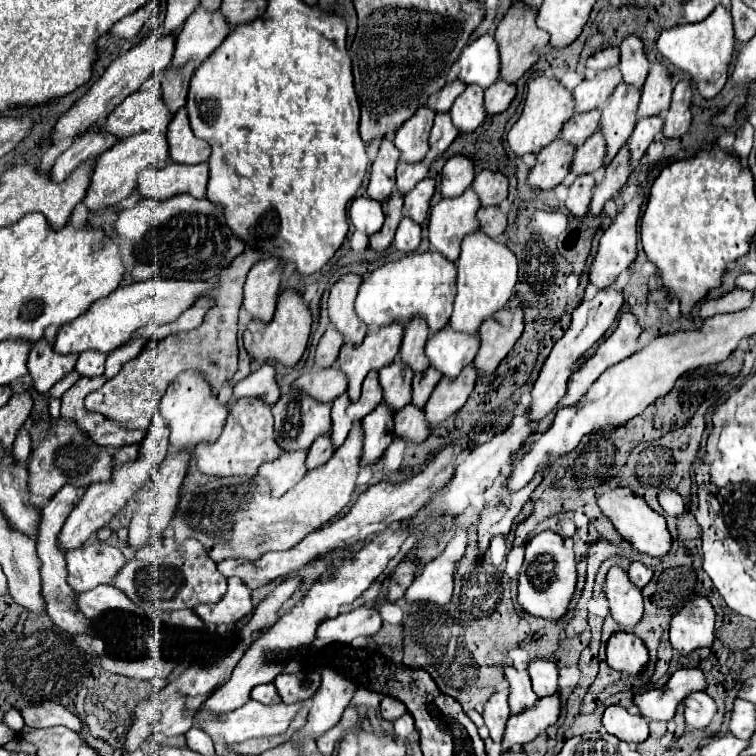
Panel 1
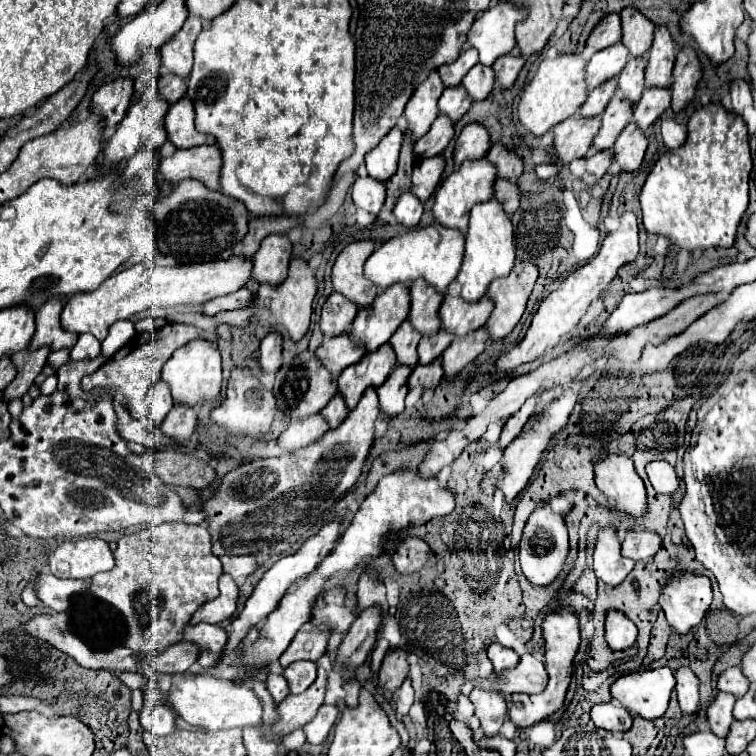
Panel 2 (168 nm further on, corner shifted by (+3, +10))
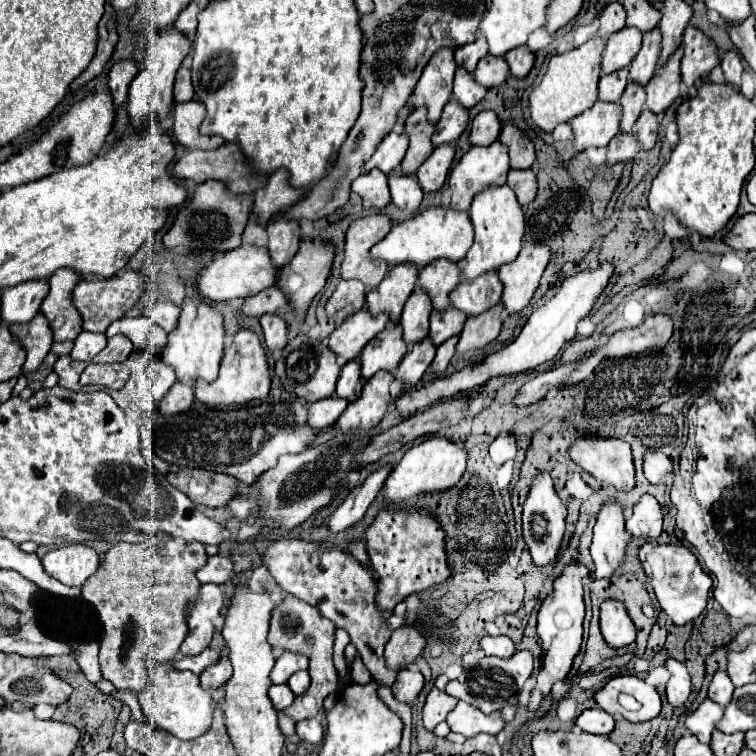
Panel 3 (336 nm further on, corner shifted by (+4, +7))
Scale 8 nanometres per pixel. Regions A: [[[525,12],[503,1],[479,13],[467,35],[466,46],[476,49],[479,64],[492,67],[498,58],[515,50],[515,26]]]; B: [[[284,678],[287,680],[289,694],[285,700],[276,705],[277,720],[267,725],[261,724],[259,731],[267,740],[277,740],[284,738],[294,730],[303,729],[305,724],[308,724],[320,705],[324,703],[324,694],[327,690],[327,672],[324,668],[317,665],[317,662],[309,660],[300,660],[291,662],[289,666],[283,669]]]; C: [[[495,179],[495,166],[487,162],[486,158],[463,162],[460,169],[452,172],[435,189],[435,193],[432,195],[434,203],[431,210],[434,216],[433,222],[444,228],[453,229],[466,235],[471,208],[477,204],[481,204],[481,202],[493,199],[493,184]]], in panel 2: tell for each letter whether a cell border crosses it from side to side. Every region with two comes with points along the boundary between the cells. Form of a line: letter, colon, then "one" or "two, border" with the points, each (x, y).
A: one
B: two, border (318, 666), (315, 680), (305, 690), (301, 693), (289, 694)
C: one

